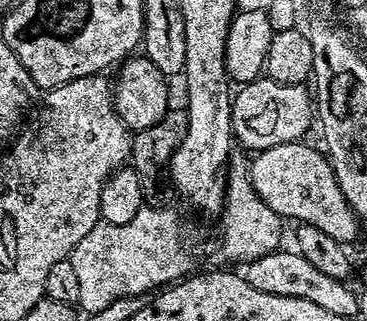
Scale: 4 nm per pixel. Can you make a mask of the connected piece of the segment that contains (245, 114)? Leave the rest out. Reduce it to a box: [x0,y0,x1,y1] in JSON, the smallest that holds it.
[232,76,313,152]

